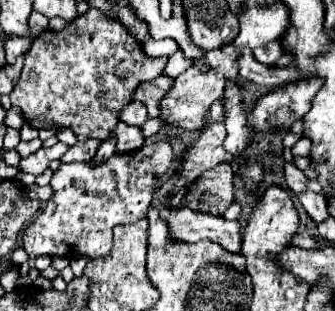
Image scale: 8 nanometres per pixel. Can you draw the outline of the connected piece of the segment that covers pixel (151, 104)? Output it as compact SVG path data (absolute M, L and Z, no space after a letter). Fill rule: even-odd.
M161 75L155 81L145 81L143 85L139 85L137 91L133 93L133 99L141 101L147 107L149 117L157 117L159 115L159 101L163 101L163 97L167 95L167 89L171 89L171 85L173 85L173 79Z

